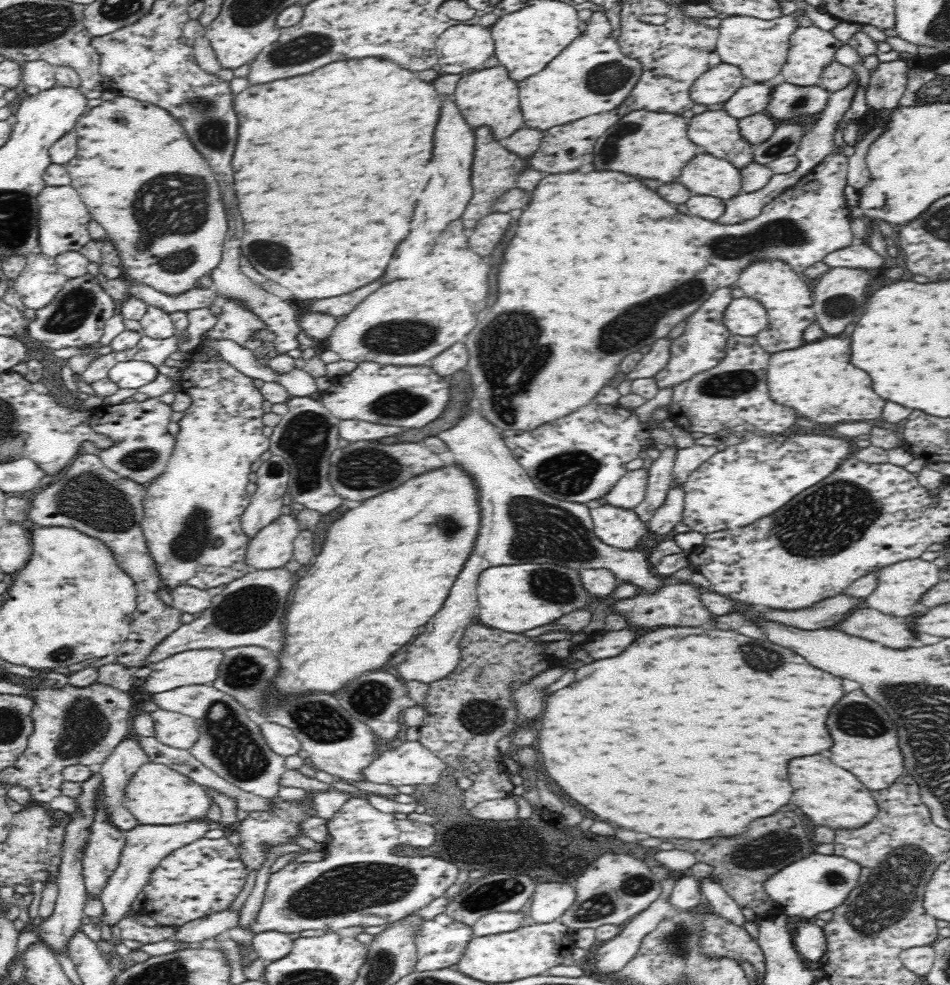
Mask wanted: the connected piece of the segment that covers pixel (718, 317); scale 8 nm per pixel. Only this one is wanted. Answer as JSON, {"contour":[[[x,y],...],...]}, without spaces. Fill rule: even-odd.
{"contour":[[[735,285],[718,288],[687,318],[682,334],[671,341],[668,366],[655,377],[658,387],[676,387],[696,374],[715,368],[723,359],[731,335],[723,323],[723,316],[728,305],[734,300],[731,293],[734,287]]]}

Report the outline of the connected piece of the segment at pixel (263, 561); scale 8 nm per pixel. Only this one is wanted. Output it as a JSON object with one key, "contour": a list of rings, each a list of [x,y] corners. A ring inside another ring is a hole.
{"contour":[[[280,516],[252,536],[244,562],[252,570],[284,567],[293,558],[293,542],[302,528],[292,516]]]}

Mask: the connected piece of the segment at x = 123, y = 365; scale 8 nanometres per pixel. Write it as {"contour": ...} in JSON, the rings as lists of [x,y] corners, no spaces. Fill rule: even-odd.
{"contour":[[[128,360],[119,362],[110,370],[110,381],[120,389],[138,389],[150,382],[154,382],[160,376],[158,368],[149,362],[141,360]]]}

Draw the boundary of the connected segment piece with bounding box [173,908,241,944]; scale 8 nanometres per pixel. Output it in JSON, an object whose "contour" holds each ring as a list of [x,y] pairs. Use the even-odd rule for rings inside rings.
{"contour":[[[228,908],[178,927],[176,938],[173,939],[179,942],[200,944],[206,938],[218,936],[230,928],[238,927],[240,918],[241,910]]]}

